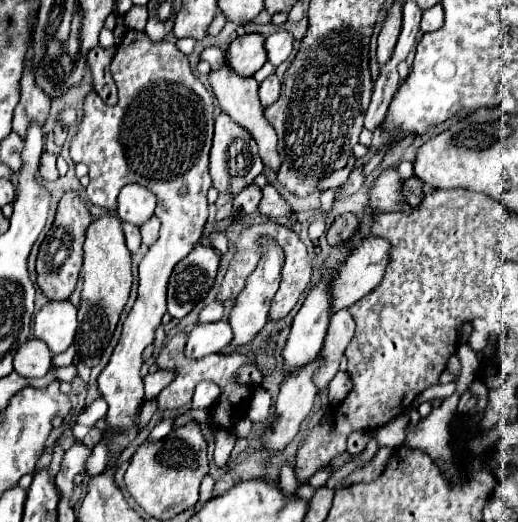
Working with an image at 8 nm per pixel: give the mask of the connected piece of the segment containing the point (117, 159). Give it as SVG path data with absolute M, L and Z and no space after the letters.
M127 29L123 33L123 39L117 45L115 57L111 61L111 75L119 91L119 101L115 105L107 105L95 91L87 95L83 107L83 121L79 125L77 135L71 141L71 159L75 163L85 163L89 167L91 181L85 193L91 203L115 211L119 191L127 183L137 183L151 189L157 195L157 219L161 221L161 235L149 247L147 255L139 265L139 297L123 323L123 333L111 355L111 361L97 379L99 391L103 399L109 403L107 425L121 427L127 431L127 435L119 437L113 445L113 451L121 451L137 435L137 415L143 405L143 379L139 375L139 369L143 365L141 353L147 345L153 343L155 329L167 311L169 277L175 265L183 257L187 257L195 243L201 239L203 227L207 223L207 189L211 187L209 149L213 139L213 101L203 83L191 73L187 57L175 47L175 43L169 41L151 43L145 31Z

